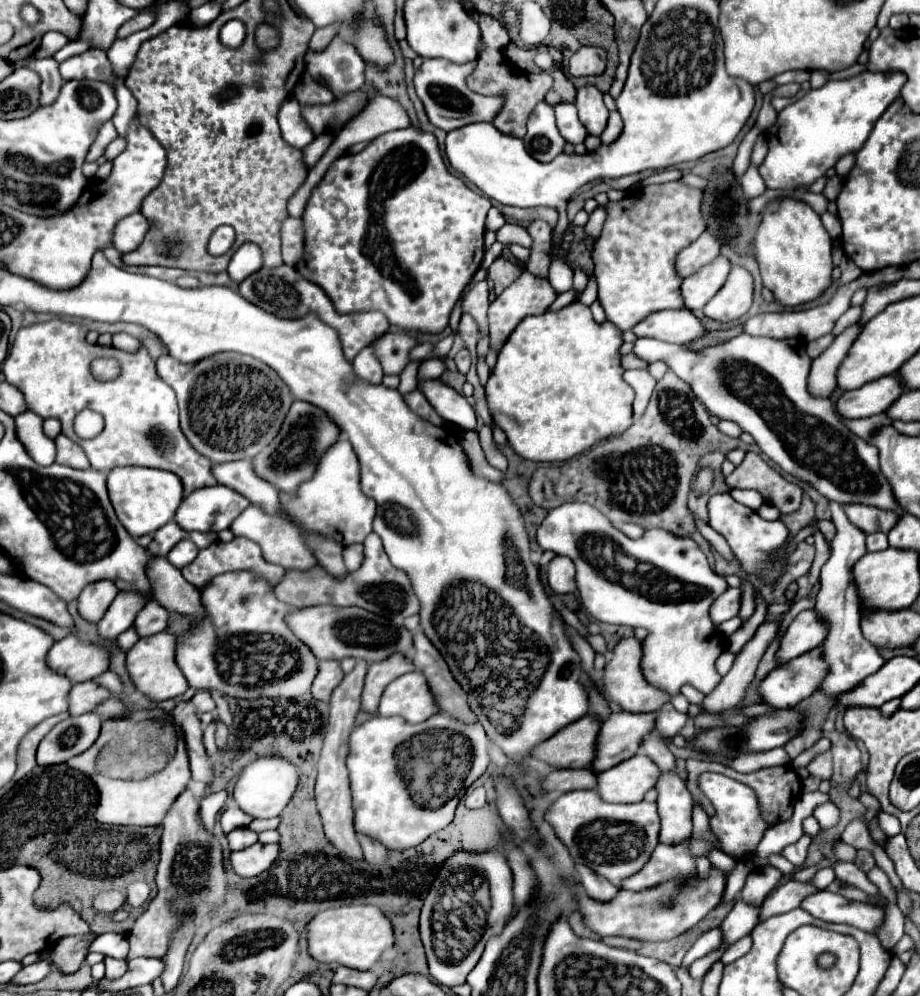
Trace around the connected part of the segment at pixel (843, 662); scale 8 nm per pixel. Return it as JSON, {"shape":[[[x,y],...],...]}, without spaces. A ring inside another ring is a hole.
{"shape":[[[831,502],[829,508],[833,512],[831,520],[837,528],[837,534],[831,540],[831,558],[821,568],[821,590],[817,594],[815,610],[817,610],[819,618],[827,624],[827,636],[821,642],[823,660],[827,662],[827,674],[825,674],[819,690],[827,696],[837,696],[845,690],[851,690],[859,682],[863,682],[869,674],[877,672],[885,660],[881,658],[877,648],[871,646],[871,642],[867,642],[863,638],[863,632],[859,630],[859,622],[861,622],[859,598],[857,598],[857,590],[853,586],[851,568],[867,552],[865,550],[865,534],[847,520],[843,506]]]}

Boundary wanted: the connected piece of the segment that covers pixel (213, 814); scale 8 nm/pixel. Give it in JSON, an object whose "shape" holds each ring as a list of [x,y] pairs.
{"shape":[[[225,790],[209,792],[209,794],[205,794],[205,796],[199,798],[199,820],[201,820],[201,824],[203,824],[205,830],[211,830],[213,828],[215,818],[217,818],[217,812],[225,804],[225,800],[227,800]]]}

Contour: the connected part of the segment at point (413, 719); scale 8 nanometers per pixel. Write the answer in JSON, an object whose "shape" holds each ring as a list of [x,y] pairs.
{"shape":[[[409,672],[393,680],[379,702],[379,716],[401,716],[409,724],[419,724],[437,714],[427,680],[419,672]]]}

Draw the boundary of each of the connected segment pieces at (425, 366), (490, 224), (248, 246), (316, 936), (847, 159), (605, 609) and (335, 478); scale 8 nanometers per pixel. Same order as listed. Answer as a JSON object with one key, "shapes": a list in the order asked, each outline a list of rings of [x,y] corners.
{"shapes":[[[[431,358],[431,360],[423,360],[417,372],[419,380],[427,380],[427,378],[439,378],[445,370],[445,364],[439,358]]],[[[491,208],[489,214],[487,214],[487,222],[485,222],[485,228],[491,230],[491,232],[497,232],[501,226],[505,224],[505,218],[501,216],[501,212],[497,208]]],[[[245,242],[231,258],[229,262],[229,278],[231,282],[243,282],[249,274],[261,268],[261,248],[255,246],[253,242]]],[[[341,906],[319,912],[307,924],[307,948],[317,962],[335,962],[353,970],[369,970],[383,950],[393,946],[391,922],[375,906]]],[[[845,154],[843,158],[837,160],[837,164],[835,164],[835,172],[837,172],[841,178],[845,178],[845,176],[849,174],[849,170],[853,168],[853,162],[855,162],[855,156],[853,156],[853,154]]],[[[567,502],[549,510],[547,518],[537,530],[537,542],[543,550],[569,556],[575,562],[581,602],[595,620],[609,624],[643,626],[647,630],[641,658],[641,670],[647,682],[671,696],[679,694],[685,684],[695,686],[703,694],[709,694],[719,684],[721,676],[715,670],[715,662],[725,650],[725,638],[711,620],[709,608],[729,586],[725,576],[717,574],[709,566],[705,552],[695,540],[669,534],[663,528],[645,530],[641,538],[631,540],[617,528],[613,528],[611,522],[603,514],[599,514],[599,510],[595,510],[591,504]]],[[[341,438],[339,442],[335,442],[335,446],[331,446],[331,450],[323,454],[315,476],[301,484],[297,496],[281,494],[281,506],[287,510],[289,514],[287,518],[277,514],[269,516],[261,508],[249,506],[239,518],[235,518],[229,530],[235,536],[247,538],[259,544],[259,548],[263,550],[263,558],[267,558],[267,562],[279,564],[283,568],[295,568],[295,570],[309,570],[309,566],[317,564],[311,550],[303,542],[301,530],[331,536],[341,546],[363,542],[367,534],[371,534],[375,502],[361,492],[359,460],[355,458],[351,442],[347,442],[347,438]]]]}

